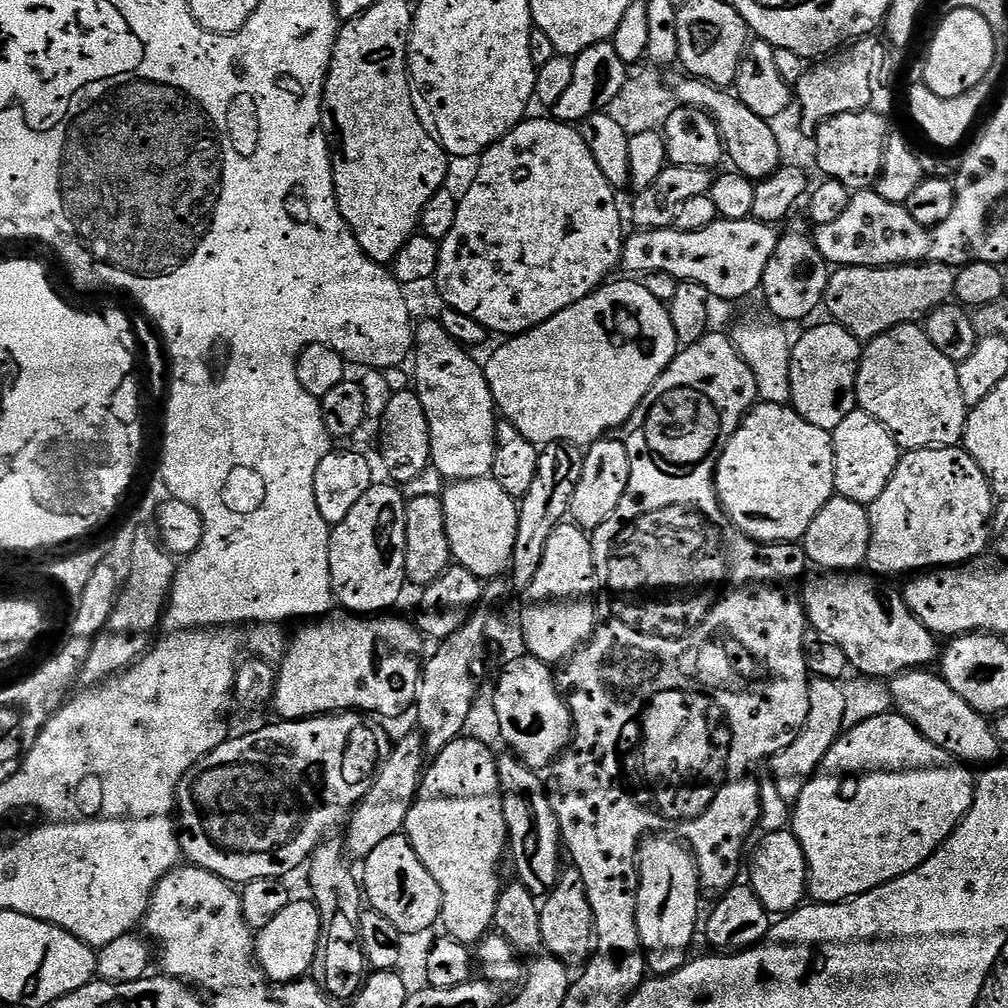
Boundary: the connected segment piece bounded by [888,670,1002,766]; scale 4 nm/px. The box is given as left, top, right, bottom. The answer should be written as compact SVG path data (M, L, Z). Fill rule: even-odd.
M913 670L891 677L888 692L892 695L893 709L901 716L905 716L927 740L934 742L934 746L946 750L965 765L995 765L1001 759L999 756L1002 745L992 731L991 723L979 712L975 712L964 699L958 698L958 694L950 690L943 675L933 672L932 670Z

